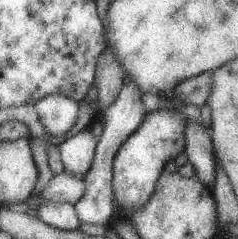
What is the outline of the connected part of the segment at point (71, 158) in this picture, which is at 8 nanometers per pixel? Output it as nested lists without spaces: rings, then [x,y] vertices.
[[[86,128],[61,145],[66,168],[78,176],[87,176],[97,157],[98,136]]]

